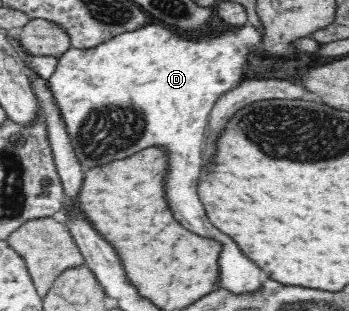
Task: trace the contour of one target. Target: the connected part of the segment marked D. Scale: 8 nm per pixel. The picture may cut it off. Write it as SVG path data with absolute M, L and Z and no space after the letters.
M150 20L142 29L132 30L132 33L121 33L112 37L110 41L90 49L68 48L57 58L57 66L47 80L48 90L64 120L74 156L84 169L106 165L114 159L126 159L146 147L164 149L164 153L168 155L168 173L164 175L164 195L168 207L172 209L172 217L176 217L176 221L180 221L180 225L190 233L214 239L222 245L217 259L216 289L225 289L234 295L246 295L246 293L252 295L262 289L263 271L238 249L238 245L228 235L220 233L208 221L196 195L196 183L202 167L202 139L204 139L204 127L208 123L208 113L212 111L212 105L222 93L226 93L244 79L240 75L246 58L244 55L260 48L264 35L255 27L246 25L216 37L186 41L170 33L170 29L154 23Z

